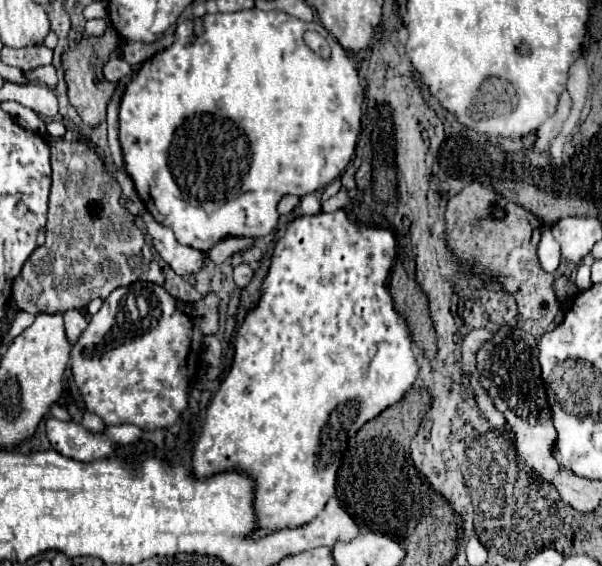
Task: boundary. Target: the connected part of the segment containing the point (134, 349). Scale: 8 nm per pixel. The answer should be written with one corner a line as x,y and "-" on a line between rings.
133,283
115,289
93,315
71,351
73,377
87,409
103,417
107,425
131,423
141,429
163,429
173,425
187,409
189,383
199,369
201,337
205,335
205,331
199,329
203,319
187,311
189,307
185,303
173,299
163,287
155,287
153,283

